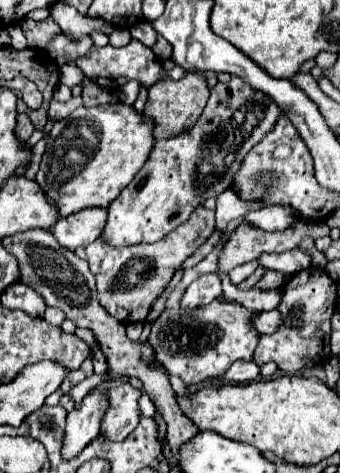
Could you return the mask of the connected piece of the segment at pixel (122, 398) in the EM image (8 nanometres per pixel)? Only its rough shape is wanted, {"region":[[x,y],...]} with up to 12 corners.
{"region":[[140,390],[106,392],[100,436],[122,442],[140,422]]}

